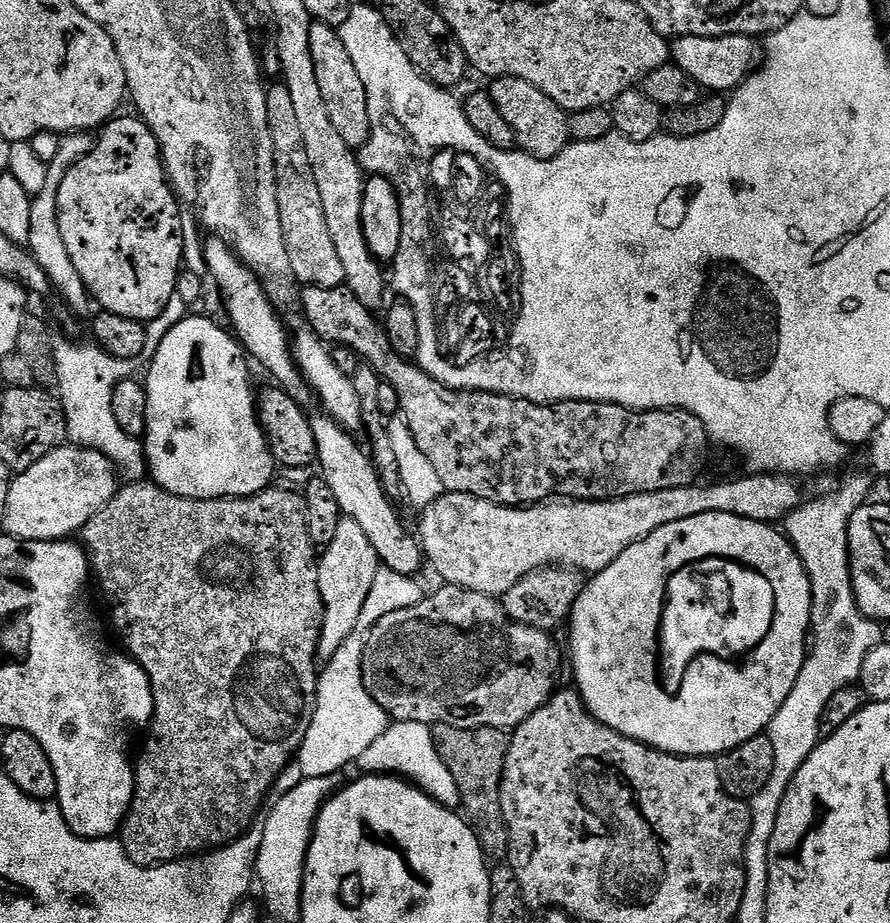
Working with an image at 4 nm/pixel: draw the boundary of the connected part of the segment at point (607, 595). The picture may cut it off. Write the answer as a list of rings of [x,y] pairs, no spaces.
[[[711,512],[710,514],[698,514],[698,518],[682,518],[682,522],[670,522],[670,526],[662,526],[658,530],[654,530],[654,534],[642,538],[642,542],[634,542],[634,546],[630,546],[630,550],[618,554],[618,558],[614,558],[614,562],[610,562],[610,566],[606,566],[601,572],[595,573],[585,583],[584,588],[578,594],[578,598],[572,604],[572,614],[566,624],[566,633],[568,632],[568,644],[572,647],[572,672],[576,675],[574,687],[580,693],[581,698],[584,699],[584,707],[587,708],[588,713],[593,718],[606,726],[610,726],[610,730],[614,730],[626,738],[634,738],[646,746],[658,749],[659,752],[669,752],[675,756],[715,758],[721,756],[723,752],[729,752],[738,746],[742,746],[742,742],[750,742],[750,738],[761,735],[774,718],[774,714],[778,714],[778,710],[782,710],[782,702],[786,702],[790,690],[794,690],[794,682],[798,682],[798,674],[802,670],[805,655],[809,651],[811,626],[812,591],[810,590],[810,578],[806,574],[804,563],[798,558],[794,546],[789,542],[783,531],[772,524],[754,522],[750,518],[738,518],[738,514]]]

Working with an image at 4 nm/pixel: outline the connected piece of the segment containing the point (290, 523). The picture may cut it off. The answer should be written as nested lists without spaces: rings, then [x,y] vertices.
[[[128,482],[117,491],[116,497],[102,511],[94,514],[94,518],[90,518],[90,522],[86,522],[86,526],[82,529],[82,537],[84,536],[82,544],[88,553],[91,575],[93,577],[100,576],[100,588],[104,591],[105,598],[108,599],[108,608],[112,611],[112,624],[116,627],[116,632],[120,635],[121,642],[124,643],[122,645],[123,651],[131,656],[133,660],[139,662],[142,670],[146,670],[146,674],[152,683],[152,693],[154,694],[154,706],[156,709],[152,715],[152,723],[146,729],[148,737],[144,740],[144,749],[141,750],[140,757],[135,757],[134,760],[136,793],[132,799],[132,811],[128,813],[124,826],[118,833],[118,839],[124,845],[126,854],[135,864],[143,868],[154,868],[157,864],[180,862],[185,858],[191,857],[188,856],[191,852],[200,852],[203,848],[215,850],[229,843],[233,838],[239,837],[253,823],[252,815],[259,810],[260,803],[264,800],[264,795],[272,788],[272,783],[283,774],[284,767],[287,764],[291,765],[293,763],[296,753],[299,752],[302,742],[306,738],[306,730],[310,730],[310,722],[314,718],[314,710],[316,709],[318,653],[320,650],[322,618],[324,617],[324,603],[322,602],[322,594],[318,590],[318,552],[313,545],[310,534],[306,530],[306,502],[303,495],[299,491],[287,492],[284,488],[276,487],[269,486],[264,491],[253,496],[227,496],[221,500],[191,500],[190,498],[182,498],[181,496],[170,494],[151,482]]]

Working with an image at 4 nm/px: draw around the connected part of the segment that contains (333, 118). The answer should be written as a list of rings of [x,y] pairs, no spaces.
[[[313,23],[310,30],[310,54],[314,54],[314,71],[318,77],[318,86],[322,90],[322,99],[326,101],[330,122],[334,122],[346,146],[359,150],[372,132],[370,110],[366,106],[366,86],[362,86],[358,69],[354,67],[354,61],[350,59],[346,46],[342,46],[339,31],[328,24]]]

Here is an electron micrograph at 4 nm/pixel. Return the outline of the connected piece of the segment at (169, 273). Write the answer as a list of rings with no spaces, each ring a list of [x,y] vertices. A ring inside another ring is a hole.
[[[117,115],[99,129],[95,137],[90,154],[86,154],[73,168],[68,170],[66,178],[62,178],[62,186],[58,190],[58,226],[62,230],[62,242],[66,242],[66,250],[70,250],[70,262],[78,270],[82,278],[84,288],[90,294],[93,301],[100,300],[100,308],[110,314],[119,316],[131,316],[133,318],[145,318],[144,316],[160,316],[164,312],[164,300],[173,299],[174,278],[182,271],[180,265],[180,208],[174,201],[174,189],[166,179],[164,160],[158,155],[158,145],[154,134],[148,130],[147,124],[141,122],[135,115]]]

